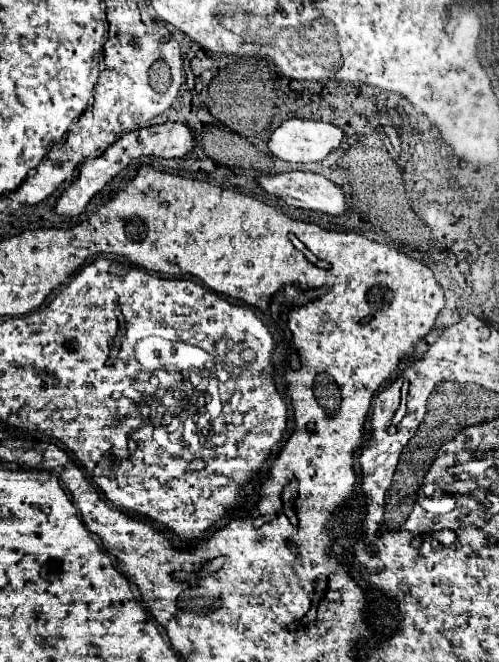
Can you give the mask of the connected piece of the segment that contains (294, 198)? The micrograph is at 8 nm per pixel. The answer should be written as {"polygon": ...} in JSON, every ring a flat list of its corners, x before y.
{"polygon":[[287,171,275,175,261,175,257,183,275,197,281,197,287,205,321,211,329,215,345,215,343,191,325,179,323,175,309,171]]}

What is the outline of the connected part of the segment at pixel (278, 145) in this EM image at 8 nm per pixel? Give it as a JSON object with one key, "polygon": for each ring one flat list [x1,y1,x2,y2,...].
{"polygon":[[311,119,283,121,267,141,269,151,289,163,323,161,341,145,343,131,331,123]]}

